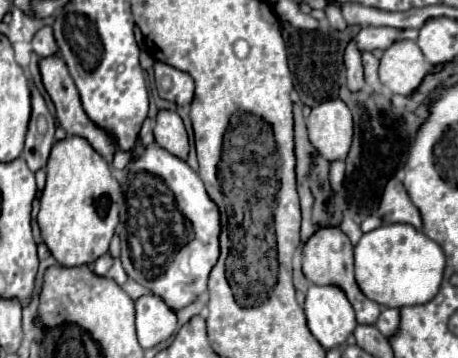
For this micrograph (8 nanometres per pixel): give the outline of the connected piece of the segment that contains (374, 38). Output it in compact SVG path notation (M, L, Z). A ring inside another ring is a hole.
M362 27L360 33L354 37L358 49L374 51L374 49L388 49L394 41L400 39L416 39L418 29L396 29L396 27Z

